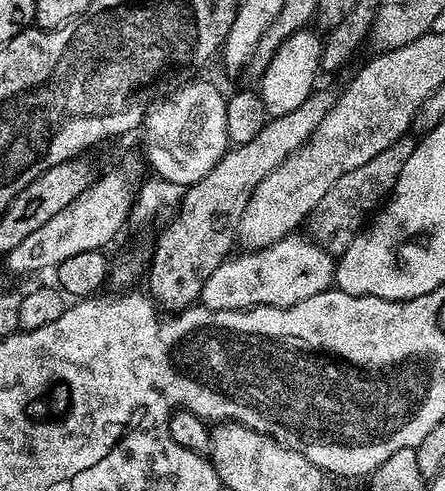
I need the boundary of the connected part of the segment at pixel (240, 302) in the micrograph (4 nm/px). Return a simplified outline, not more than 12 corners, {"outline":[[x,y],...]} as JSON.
{"outline":[[302,233],[226,258],[206,310],[292,306],[332,289],[336,259]]}

